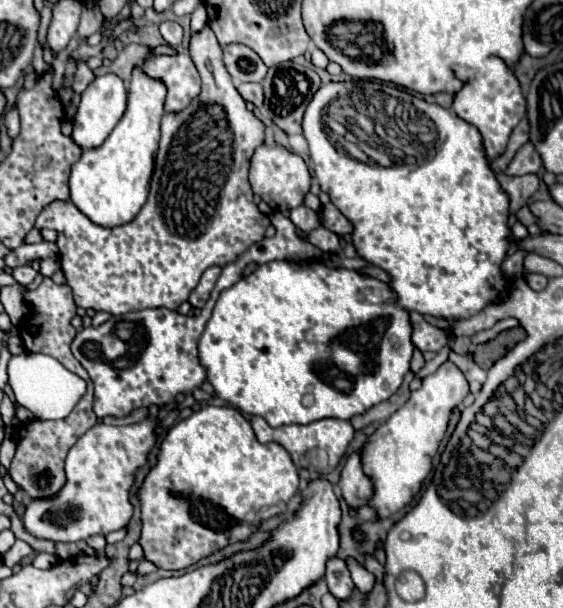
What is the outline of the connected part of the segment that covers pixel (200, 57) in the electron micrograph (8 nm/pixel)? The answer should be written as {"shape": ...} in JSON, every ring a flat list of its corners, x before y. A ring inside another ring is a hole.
{"shape":[[209,26,203,28,203,32,191,36,191,44,189,44,189,54,199,70,201,76,201,94,197,98,191,100,191,104,181,110,181,112,167,112,163,116,161,122,161,144,159,144,159,152,155,158,155,172,151,178,151,186,149,186,149,196,147,202,143,204,143,208,139,210,139,214,121,226,113,226,113,228,103,228,95,222,91,222,71,200,55,200,51,204,47,204,41,214,37,216,37,228,51,228,57,232,57,248,59,250,59,259,62,271,66,277,67,284,73,290,75,296,75,304,81,308,93,308,93,310,105,310,113,316,121,316,125,312,133,312,133,310,143,310,143,308,157,308,157,306,165,306,169,310,177,310,191,294,191,290,197,286,201,274,209,268,209,266,225,266,229,262,235,262,249,246,253,246,255,242,261,242,265,238,265,230,269,226,269,218,265,214,259,212,259,208,253,204,253,190,249,188,249,200,247,200,247,174,249,174,249,156,253,154,253,148,257,148,257,144,263,144,263,132,265,126,253,116,253,112,249,112,245,108,245,100,241,98,241,94,237,92,237,88,231,82,231,76,225,72,223,60,221,60,221,46,217,44,217,38,213,36,213,30]]}

